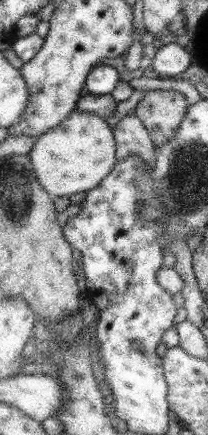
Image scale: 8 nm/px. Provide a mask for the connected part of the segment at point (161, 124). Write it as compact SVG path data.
M177 90L145 92L134 114L149 132L153 144L160 146L173 139L185 118L189 102Z

